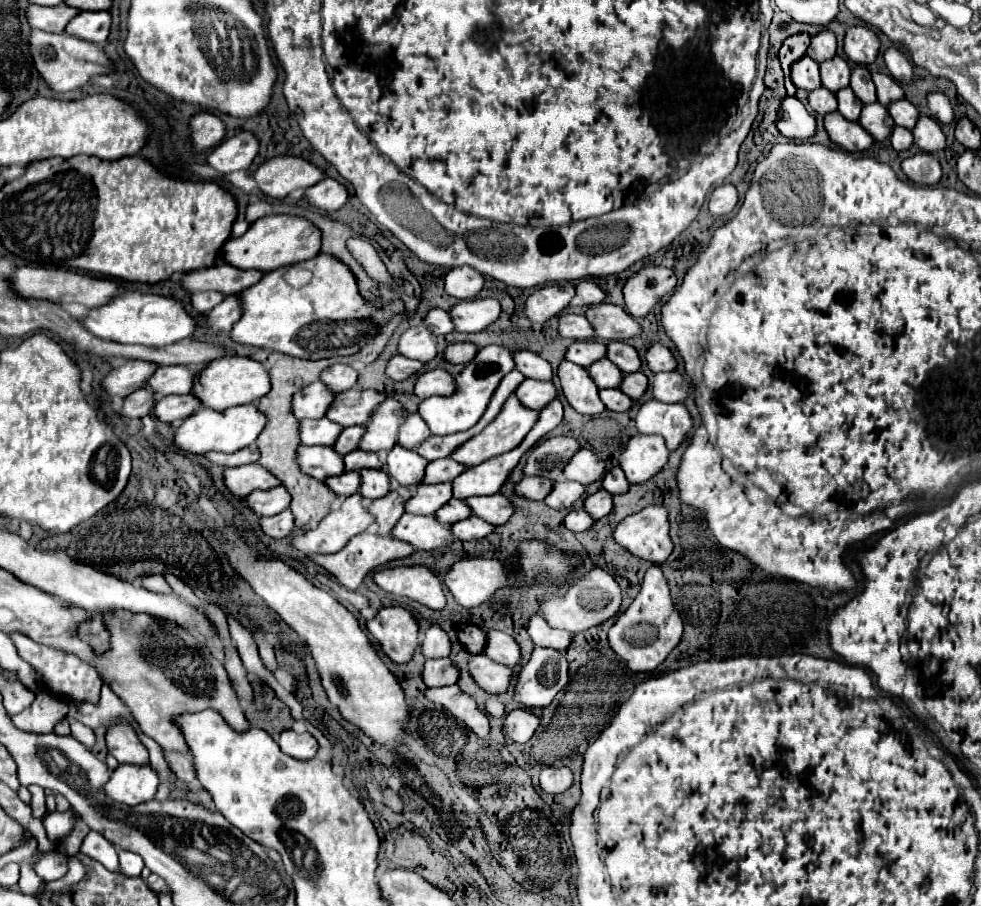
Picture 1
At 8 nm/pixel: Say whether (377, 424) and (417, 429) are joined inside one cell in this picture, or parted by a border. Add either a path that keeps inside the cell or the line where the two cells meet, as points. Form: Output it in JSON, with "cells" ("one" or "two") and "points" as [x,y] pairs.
{"cells":"two","points":[[397,442],[399,424],[401,424],[401,422],[404,420],[404,417],[406,417],[406,415],[409,414]]}

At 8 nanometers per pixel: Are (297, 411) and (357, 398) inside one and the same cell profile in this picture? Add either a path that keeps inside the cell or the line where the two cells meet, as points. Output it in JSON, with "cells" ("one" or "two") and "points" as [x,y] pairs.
{"cells":"two","points":[[324,417],[324,413],[327,411],[327,408],[331,405],[331,400],[333,400],[334,394]]}

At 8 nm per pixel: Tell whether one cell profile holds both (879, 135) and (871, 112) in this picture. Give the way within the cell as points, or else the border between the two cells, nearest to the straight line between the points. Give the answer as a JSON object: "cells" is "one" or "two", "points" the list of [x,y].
{"cells":"one","points":[[879,132]]}

